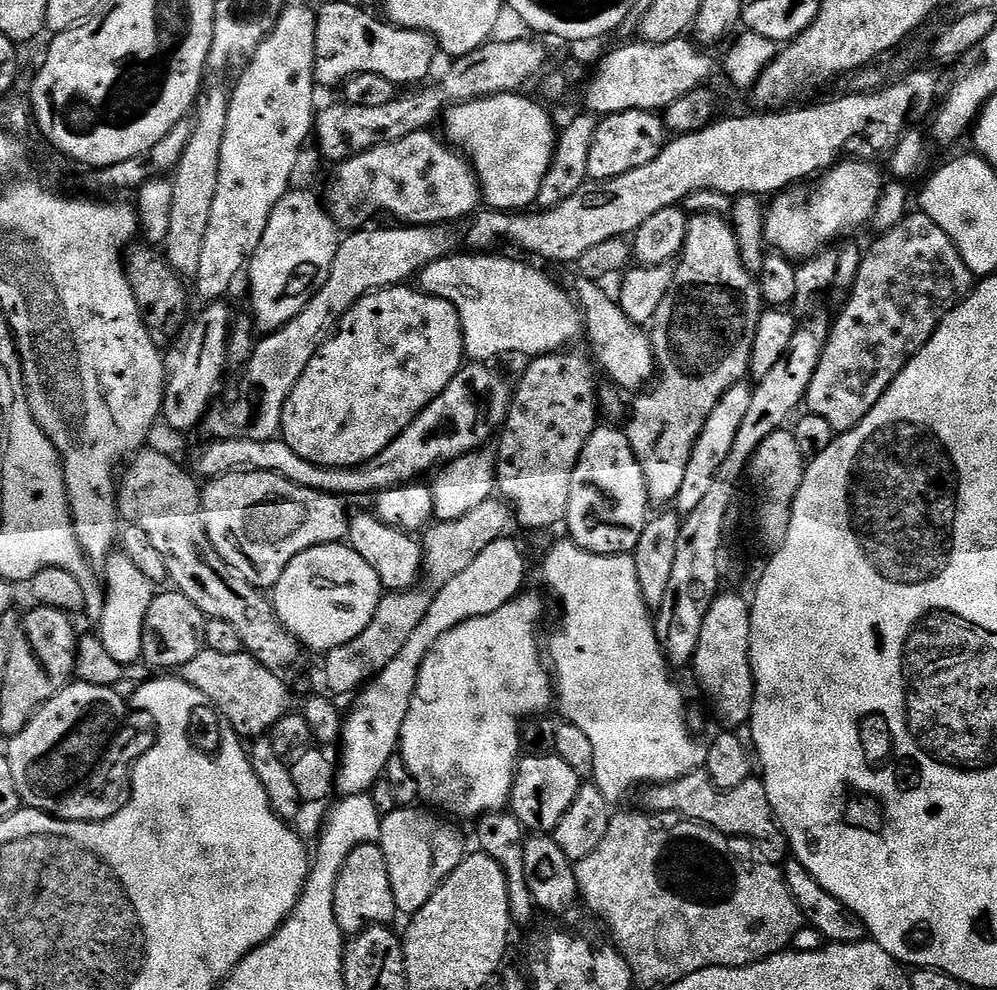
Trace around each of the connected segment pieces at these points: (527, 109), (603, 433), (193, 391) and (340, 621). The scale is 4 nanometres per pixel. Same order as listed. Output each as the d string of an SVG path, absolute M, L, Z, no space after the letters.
M503 92L486 99L468 100L453 105L442 116L445 139L448 138L453 147L467 156L480 183L481 199L491 211L512 214L533 207L542 190L542 180L546 178L555 156L558 124L556 126L551 114L542 105L524 95L520 92Z
M597 425L579 455L571 478L564 524L572 535L572 544L579 548L588 544L589 551L601 554L633 553L648 521L647 510L650 505L645 475L630 449L627 433L623 429Z
M208 302L203 305L204 309L197 316L195 313L183 341L184 353L173 368L171 365L167 373L162 420L176 432L188 432L191 428L199 429L204 416L217 399L216 387L224 376L224 366L227 366L230 358L228 334L234 327L232 312L226 305L224 302Z
M347 543L319 544L302 554L298 554L286 566L282 578L278 578L276 587L271 589L270 599L272 607L276 609L276 617L283 622L285 628L300 641L305 649L313 648L320 654L327 654L334 647L350 642L366 626L370 624L374 612L382 597L382 589L378 574L362 554L358 554Z

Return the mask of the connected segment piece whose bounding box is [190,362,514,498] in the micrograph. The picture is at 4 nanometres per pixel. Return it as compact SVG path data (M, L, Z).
M468 362L453 378L450 386L434 398L412 419L410 426L365 464L353 468L327 468L314 462L306 462L283 438L255 440L254 438L209 439L208 445L193 458L190 468L197 477L205 481L235 472L269 472L294 482L306 490L318 490L341 498L368 496L384 492L387 488L398 488L421 479L423 472L439 469L468 452L485 447L488 440L503 429L512 409L513 385L502 373L488 362Z

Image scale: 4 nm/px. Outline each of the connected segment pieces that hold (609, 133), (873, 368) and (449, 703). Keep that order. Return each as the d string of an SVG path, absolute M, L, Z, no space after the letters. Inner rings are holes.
M626 110L622 114L603 117L596 125L594 142L590 146L589 177L593 181L618 178L618 174L630 174L646 162L654 162L666 143L666 124L655 112Z
M913 211L905 216L901 224L894 226L889 232L877 235L875 238L877 240L873 242L872 249L865 256L863 253L862 259L859 261L855 277L850 284L852 293L849 294L848 301L845 302L844 309L840 312L840 317L837 320L835 318L834 323L831 325L828 340L821 352L817 369L814 370L814 376L810 380L806 397L807 411L818 418L826 418L826 422L830 422L830 426L838 434L848 432L854 426L858 426L858 422L862 422L862 418L866 418L866 414L870 414L870 410L874 410L874 406L878 406L882 394L886 394L886 390L892 385L894 378L898 378L898 374L902 374L904 367L928 345L930 338L936 333L940 323L972 293L974 287L972 271L970 266L966 266L966 262L962 262L962 254L958 254L958 246L954 246L950 234L946 234L946 230L942 230L942 226L938 226L938 222L931 220L925 212Z
M526 595L512 599L492 614L470 618L469 621L454 626L452 630L447 630L446 634L442 634L433 648L425 654L425 661L422 662L418 674L417 688L414 690L413 700L410 702L409 713L406 714L405 724L401 728L398 752L412 777L418 782L420 800L423 803L428 803L429 805L425 805L437 813L447 814L449 817L461 816L462 819L472 822L491 813L505 811L512 799L516 766L522 759L522 751L520 752L520 748L522 749L522 725L535 716L544 716L549 711L547 708L553 707L554 677L542 655L542 636L540 640L540 623L544 620L544 604L538 597Z

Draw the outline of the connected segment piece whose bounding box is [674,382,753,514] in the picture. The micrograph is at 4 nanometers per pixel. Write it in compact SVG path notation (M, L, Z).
M748 382L730 386L730 390L726 390L726 394L722 394L718 406L714 406L714 410L710 410L710 418L706 418L706 426L702 426L702 434L698 434L698 442L694 442L694 454L690 454L684 481L682 481L682 486L674 501L675 511L686 514L702 502L710 485L714 483L714 474L718 474L722 461L730 455L730 450L734 446L734 438L738 435L742 422L746 419L752 391L753 385Z

